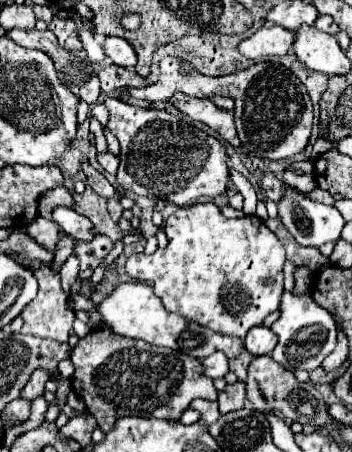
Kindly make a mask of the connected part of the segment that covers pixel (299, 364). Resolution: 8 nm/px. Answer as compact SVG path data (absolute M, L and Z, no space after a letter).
M284 291L279 311L281 311L279 319L271 325L271 331L279 337L279 343L275 345L271 357L291 371L295 371L295 369L313 371L335 349L335 321L333 321L333 317L329 315L329 311L325 311L323 307L319 307L313 301L309 291L303 295Z

